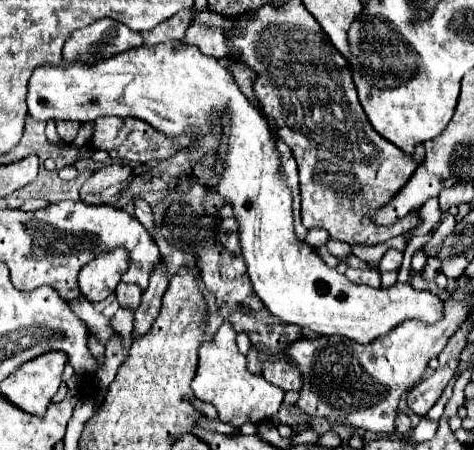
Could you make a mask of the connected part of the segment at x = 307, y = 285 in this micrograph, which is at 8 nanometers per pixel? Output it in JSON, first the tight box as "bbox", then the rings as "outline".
{"bbox":[26,40,442,344],"outline":[[[168,40],[168,42],[164,42],[164,44],[140,46],[140,48],[132,48],[132,50],[120,52],[120,54],[116,54],[116,56],[112,56],[112,58],[106,58],[106,60],[102,60],[100,64],[92,64],[92,66],[80,64],[80,62],[66,62],[66,60],[62,60],[60,64],[48,64],[48,66],[44,64],[44,66],[38,66],[38,68],[32,72],[30,80],[28,80],[26,104],[28,104],[28,114],[30,114],[34,120],[42,120],[42,122],[48,122],[48,120],[56,120],[56,122],[58,122],[58,120],[72,120],[72,122],[84,124],[84,122],[96,120],[98,116],[120,116],[120,118],[132,116],[132,118],[140,118],[140,120],[148,122],[150,126],[154,126],[156,130],[160,130],[160,132],[164,132],[164,134],[168,134],[168,136],[180,136],[180,134],[186,132],[188,128],[202,128],[202,126],[208,126],[208,132],[206,132],[206,136],[204,136],[204,140],[202,140],[202,146],[200,146],[200,148],[196,146],[196,138],[194,138],[194,144],[190,146],[190,152],[192,152],[192,170],[194,170],[194,174],[196,174],[196,178],[198,178],[198,184],[202,184],[202,186],[204,186],[206,180],[214,174],[212,168],[214,168],[214,164],[216,164],[216,156],[218,156],[218,150],[220,150],[220,138],[216,138],[216,136],[212,134],[212,128],[214,128],[216,122],[222,122],[224,112],[226,112],[226,108],[228,108],[228,112],[230,112],[230,148],[228,148],[228,154],[226,154],[226,158],[224,158],[224,164],[226,164],[226,166],[224,166],[224,172],[222,172],[222,182],[220,182],[220,186],[216,188],[216,192],[218,192],[222,198],[226,198],[226,200],[230,202],[230,206],[234,208],[236,220],[240,222],[240,244],[242,244],[242,252],[244,252],[244,258],[246,258],[246,264],[248,264],[250,280],[252,280],[252,284],[254,284],[256,294],[260,296],[260,300],[264,302],[264,306],[268,308],[268,312],[270,312],[272,316],[280,318],[280,320],[286,322],[286,324],[296,324],[296,326],[300,326],[300,328],[308,328],[308,330],[314,330],[314,332],[320,332],[320,334],[328,334],[328,336],[330,336],[330,334],[340,334],[340,336],[346,336],[346,338],[356,340],[356,342],[360,342],[360,344],[372,342],[374,338],[386,334],[388,330],[392,330],[394,326],[402,324],[404,320],[422,320],[422,322],[432,324],[432,322],[436,322],[436,320],[442,318],[442,300],[440,300],[436,294],[432,294],[432,292],[418,292],[418,290],[414,290],[408,282],[406,282],[406,284],[396,282],[396,284],[390,286],[390,288],[370,288],[370,286],[364,286],[364,284],[352,284],[352,282],[346,280],[344,274],[338,274],[336,270],[328,268],[328,266],[320,260],[320,256],[316,254],[316,250],[314,250],[312,246],[308,246],[308,244],[304,244],[304,242],[300,242],[300,240],[296,238],[296,234],[294,234],[294,222],[292,222],[292,194],[290,194],[290,188],[288,188],[286,180],[284,180],[282,174],[280,174],[280,152],[278,152],[278,144],[274,142],[274,138],[272,138],[272,134],[270,134],[270,128],[268,128],[268,122],[266,122],[264,114],[262,114],[256,106],[252,106],[252,104],[248,102],[248,98],[240,92],[240,88],[238,88],[236,82],[232,80],[232,74],[228,72],[228,68],[226,68],[220,60],[202,54],[196,46],[184,44],[182,40]]]}

